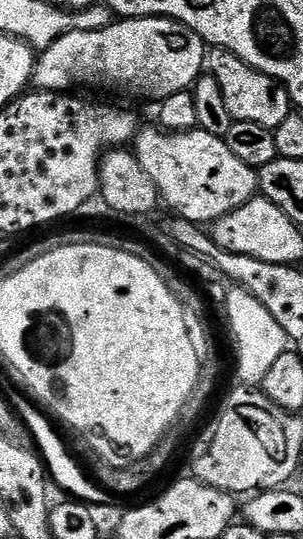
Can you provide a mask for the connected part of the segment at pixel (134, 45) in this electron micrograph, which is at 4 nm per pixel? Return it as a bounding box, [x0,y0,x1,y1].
[32,16,207,102]

